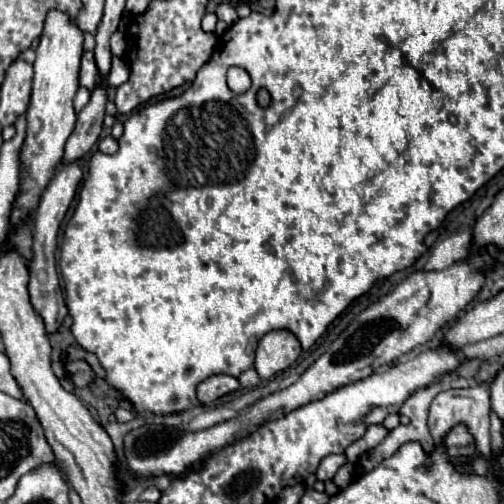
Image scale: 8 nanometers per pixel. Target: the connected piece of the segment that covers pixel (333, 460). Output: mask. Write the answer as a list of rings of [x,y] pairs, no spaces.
[[[330,454],[330,456],[326,456],[326,458],[320,462],[320,466],[318,466],[316,478],[318,478],[318,480],[330,480],[344,462],[346,462],[346,454]]]

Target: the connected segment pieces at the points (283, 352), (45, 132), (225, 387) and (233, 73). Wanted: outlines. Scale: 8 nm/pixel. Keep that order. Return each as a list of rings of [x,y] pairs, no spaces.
[[[270,330],[264,334],[256,348],[256,370],[262,380],[286,370],[300,356],[302,348],[298,338],[288,330]]]
[[[58,10],[48,12],[44,34],[36,50],[34,84],[26,110],[26,138],[20,148],[20,188],[12,206],[10,222],[18,222],[18,218],[22,218],[22,210],[36,210],[42,190],[48,186],[64,158],[66,140],[76,126],[76,112],[72,102],[78,90],[82,42],[82,32],[68,20],[66,14]]]
[[[214,374],[210,378],[206,378],[204,382],[198,384],[196,388],[196,396],[202,404],[210,404],[214,402],[216,398],[228,394],[228,392],[234,392],[240,388],[240,382],[238,378],[234,376],[228,376],[228,374]]]
[[[232,66],[228,70],[228,86],[234,94],[242,94],[250,88],[250,76],[244,68],[238,68],[238,66]]]

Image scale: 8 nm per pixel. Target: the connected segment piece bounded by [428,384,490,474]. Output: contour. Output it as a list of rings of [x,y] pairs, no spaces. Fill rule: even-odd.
[[[474,384],[468,388],[456,388],[456,390],[444,390],[440,394],[436,394],[434,402],[430,404],[430,418],[428,418],[428,428],[434,436],[434,442],[438,444],[440,438],[458,422],[464,422],[468,426],[468,430],[472,432],[474,440],[476,440],[476,448],[480,452],[480,458],[476,462],[472,462],[470,466],[460,468],[462,472],[472,472],[472,474],[486,474],[486,460],[482,460],[482,456],[490,454],[490,386],[488,384]]]

